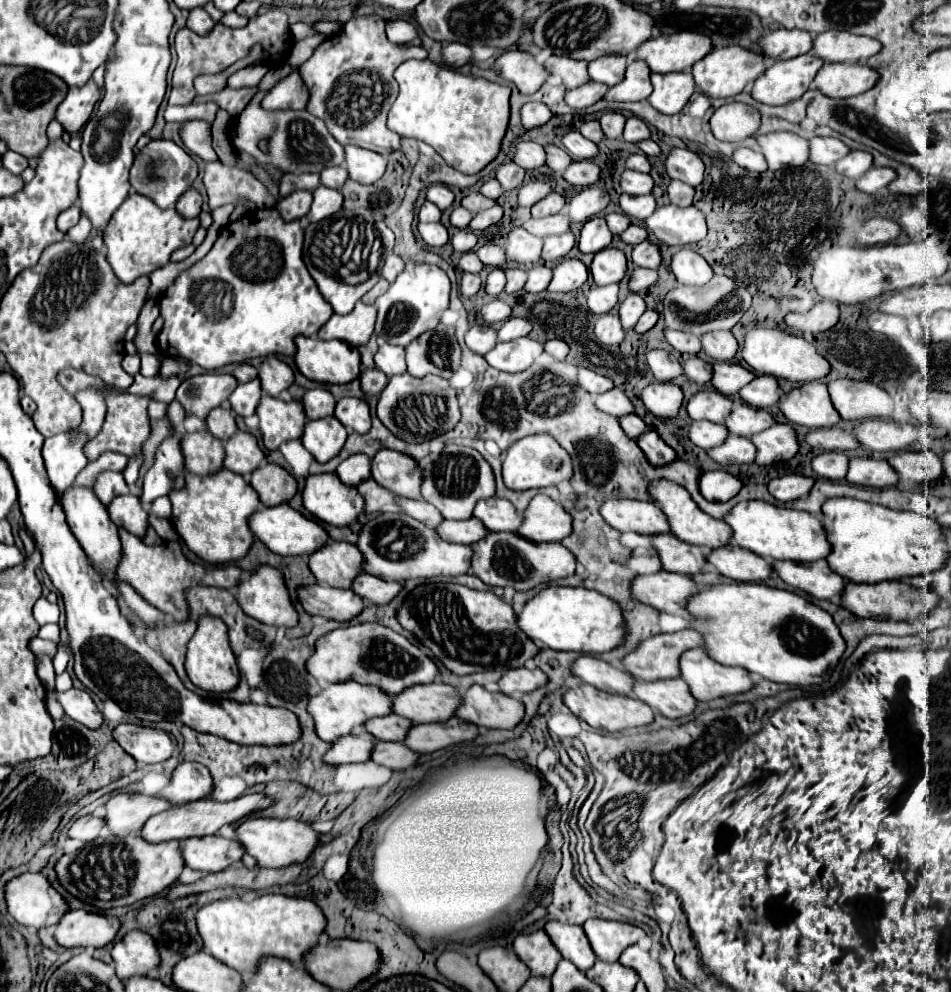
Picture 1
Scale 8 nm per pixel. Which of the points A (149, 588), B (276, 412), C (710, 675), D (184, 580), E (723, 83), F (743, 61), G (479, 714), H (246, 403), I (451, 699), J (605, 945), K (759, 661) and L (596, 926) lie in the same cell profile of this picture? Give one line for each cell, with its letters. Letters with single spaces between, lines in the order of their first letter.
A D
B
C
E F
G
H
I
J L
K

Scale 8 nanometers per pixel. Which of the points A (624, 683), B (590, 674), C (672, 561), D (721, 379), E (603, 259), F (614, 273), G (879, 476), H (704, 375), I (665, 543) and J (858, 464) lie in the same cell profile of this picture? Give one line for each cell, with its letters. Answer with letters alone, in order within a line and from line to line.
A B
C I
D
E F
G J
H

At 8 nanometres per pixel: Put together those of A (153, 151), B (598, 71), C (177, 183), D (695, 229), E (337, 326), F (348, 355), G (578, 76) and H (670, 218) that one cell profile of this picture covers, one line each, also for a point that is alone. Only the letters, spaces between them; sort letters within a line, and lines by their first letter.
A C
B
D H
E
F
G

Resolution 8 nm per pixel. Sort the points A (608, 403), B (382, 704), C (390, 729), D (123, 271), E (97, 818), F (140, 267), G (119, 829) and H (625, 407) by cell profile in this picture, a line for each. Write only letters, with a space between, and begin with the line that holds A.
A H
B
C
D F
E
G

